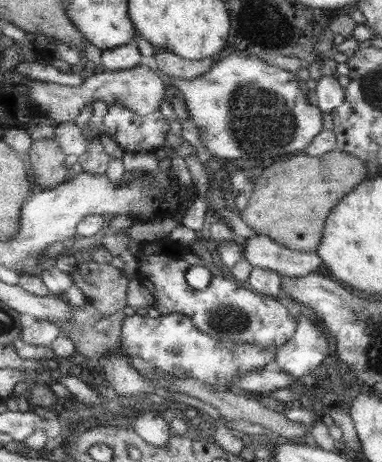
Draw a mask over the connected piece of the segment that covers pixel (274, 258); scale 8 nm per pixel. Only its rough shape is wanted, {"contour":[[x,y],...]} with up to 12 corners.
{"contour":[[265,234],[249,237],[246,260],[293,279],[324,264],[317,252],[290,249]]}

